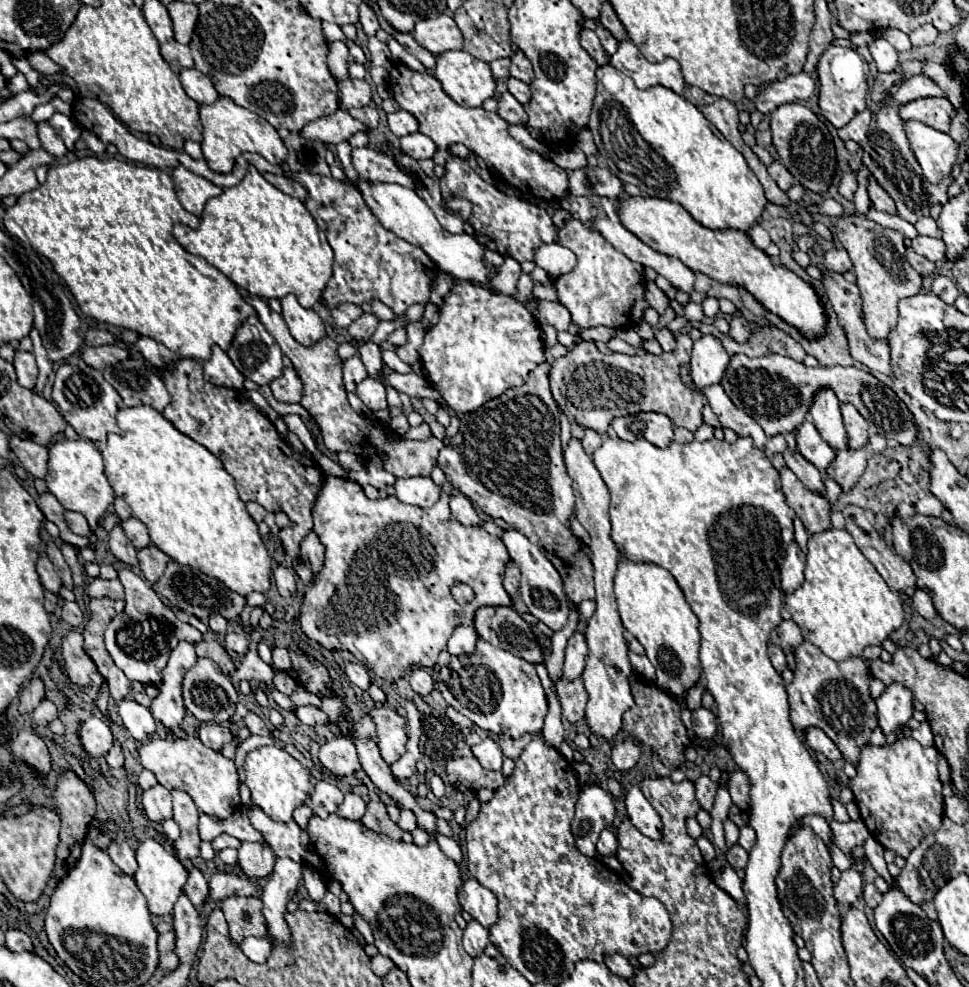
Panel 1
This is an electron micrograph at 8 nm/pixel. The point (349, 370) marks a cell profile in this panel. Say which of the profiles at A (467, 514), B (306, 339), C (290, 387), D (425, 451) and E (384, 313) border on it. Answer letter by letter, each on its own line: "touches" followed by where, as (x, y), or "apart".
A: apart
B: apart
C: apart
D: touches (342, 377)
E: apart

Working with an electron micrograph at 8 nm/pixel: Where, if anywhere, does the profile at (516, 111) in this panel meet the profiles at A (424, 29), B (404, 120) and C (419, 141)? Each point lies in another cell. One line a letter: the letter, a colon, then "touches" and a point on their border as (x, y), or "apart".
A: apart
B: apart
C: apart

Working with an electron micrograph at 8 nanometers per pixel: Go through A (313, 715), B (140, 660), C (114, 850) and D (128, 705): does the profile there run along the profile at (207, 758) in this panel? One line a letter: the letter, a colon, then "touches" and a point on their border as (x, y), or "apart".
A: apart
B: apart
C: apart
D: touches (147, 739)

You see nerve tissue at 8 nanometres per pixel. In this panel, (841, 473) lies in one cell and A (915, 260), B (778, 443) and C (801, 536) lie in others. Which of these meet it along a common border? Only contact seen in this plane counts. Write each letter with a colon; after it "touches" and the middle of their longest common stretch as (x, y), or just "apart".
A: apart
B: apart
C: apart

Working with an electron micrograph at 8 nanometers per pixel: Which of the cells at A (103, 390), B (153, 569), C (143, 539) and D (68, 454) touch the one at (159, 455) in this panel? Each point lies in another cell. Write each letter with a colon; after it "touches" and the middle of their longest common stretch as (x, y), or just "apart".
A: touches (118, 427)
B: touches (162, 551)
C: touches (144, 525)
D: touches (105, 475)

